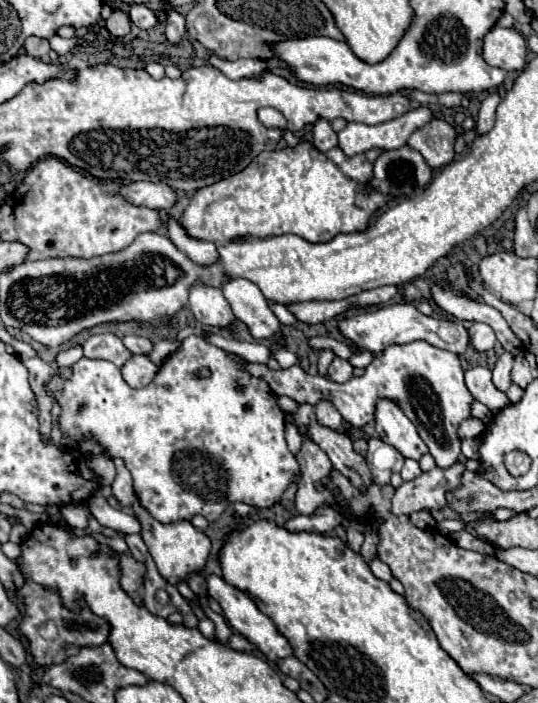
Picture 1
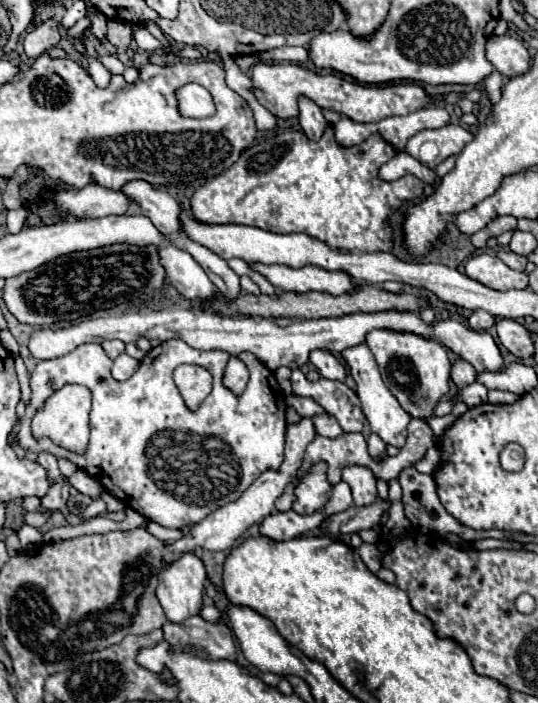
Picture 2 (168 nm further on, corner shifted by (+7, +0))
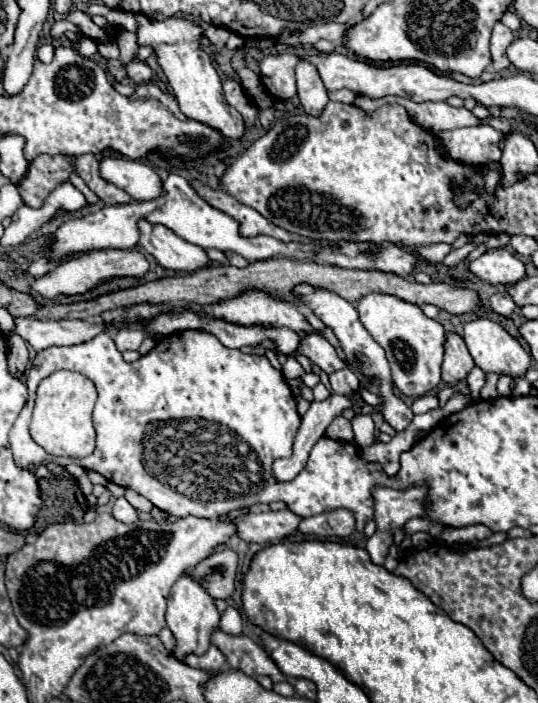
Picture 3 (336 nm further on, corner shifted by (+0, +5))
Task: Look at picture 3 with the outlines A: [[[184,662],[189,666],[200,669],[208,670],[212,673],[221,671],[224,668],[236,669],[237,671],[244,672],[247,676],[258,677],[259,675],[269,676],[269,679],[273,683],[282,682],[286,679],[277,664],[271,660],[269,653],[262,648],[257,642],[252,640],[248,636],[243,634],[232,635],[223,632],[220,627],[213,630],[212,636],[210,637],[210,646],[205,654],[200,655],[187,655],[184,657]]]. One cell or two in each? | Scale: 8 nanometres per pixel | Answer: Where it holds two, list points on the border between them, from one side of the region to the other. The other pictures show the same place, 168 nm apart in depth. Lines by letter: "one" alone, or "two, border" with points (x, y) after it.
A: two, border (210, 646), (214, 645), (222, 653), (227, 667)

